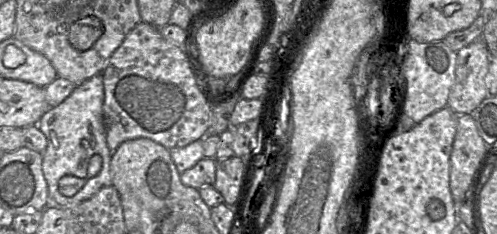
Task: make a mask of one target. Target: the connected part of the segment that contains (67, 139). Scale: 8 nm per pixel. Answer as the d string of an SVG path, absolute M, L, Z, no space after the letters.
M102 74L75 85L73 92L59 105L50 108L37 125L47 140L42 154L42 171L48 185L50 205L58 207L73 207L101 188L112 185L112 152L106 141Z

